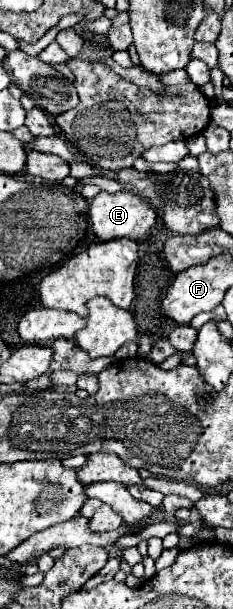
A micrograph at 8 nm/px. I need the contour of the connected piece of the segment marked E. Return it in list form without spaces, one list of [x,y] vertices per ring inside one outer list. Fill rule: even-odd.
[[[106,193],[94,197],[90,203],[90,225],[100,241],[116,237],[140,239],[156,223],[156,211],[134,193]]]

